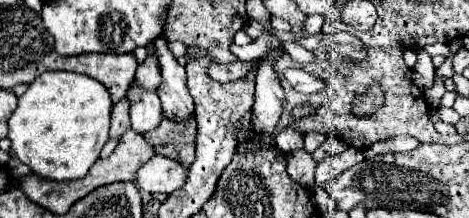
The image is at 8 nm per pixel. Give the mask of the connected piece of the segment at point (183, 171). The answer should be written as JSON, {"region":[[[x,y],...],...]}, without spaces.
{"region":[[[162,155],[152,157],[136,173],[138,187],[152,195],[154,193],[170,195],[176,189],[182,189],[184,181],[188,181],[188,167],[176,163],[168,157],[162,157]]]}

